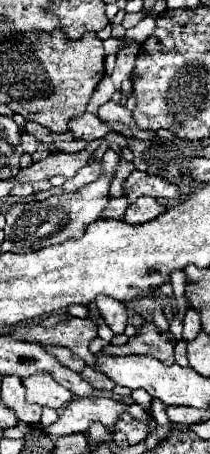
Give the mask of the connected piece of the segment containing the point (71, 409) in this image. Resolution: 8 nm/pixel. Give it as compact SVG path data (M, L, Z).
M90 396L90 398L72 398L64 408L60 420L48 428L40 424L26 424L30 430L42 430L42 434L50 434L54 438L66 436L72 432L86 432L92 422L100 422L106 428L112 428L112 422L118 418L120 412L126 410L126 404L114 402L104 396Z

